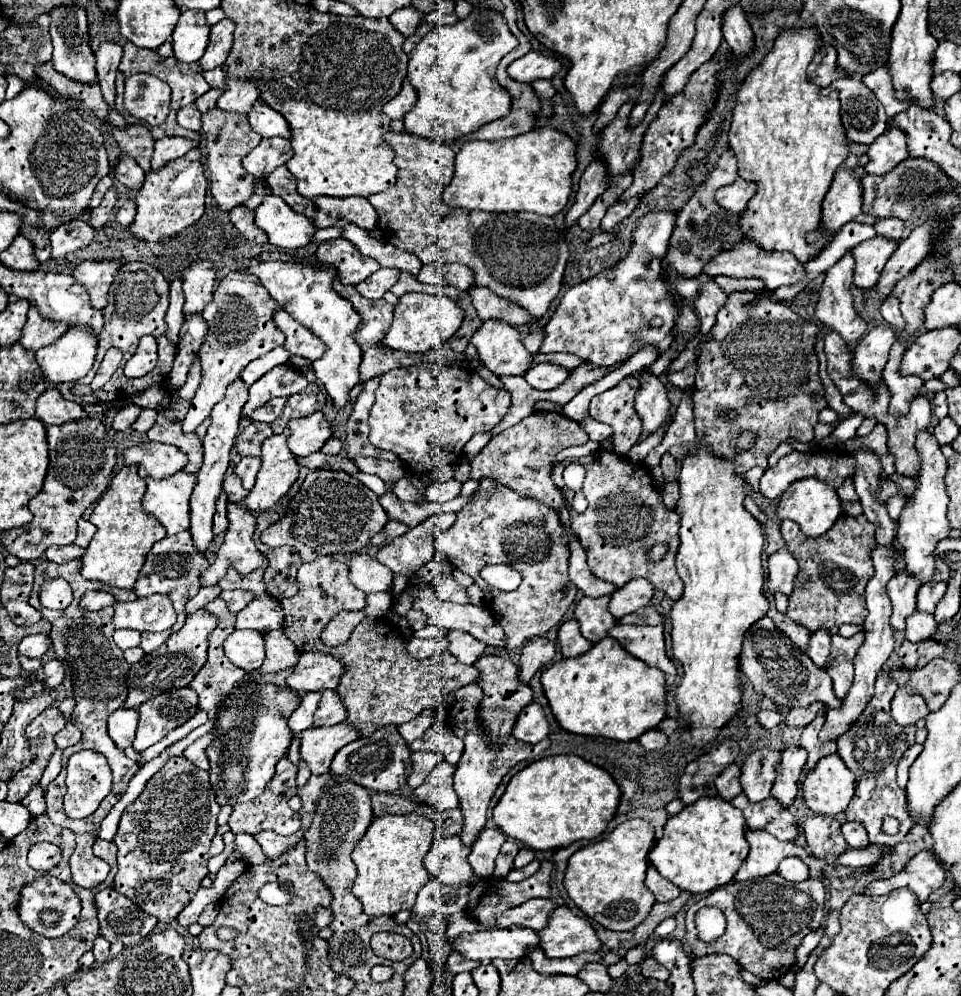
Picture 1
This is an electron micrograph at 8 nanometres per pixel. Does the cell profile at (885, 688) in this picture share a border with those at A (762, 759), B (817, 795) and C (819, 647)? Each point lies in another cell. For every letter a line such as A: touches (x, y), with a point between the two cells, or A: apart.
A: apart
B: touches (852, 772)
C: apart

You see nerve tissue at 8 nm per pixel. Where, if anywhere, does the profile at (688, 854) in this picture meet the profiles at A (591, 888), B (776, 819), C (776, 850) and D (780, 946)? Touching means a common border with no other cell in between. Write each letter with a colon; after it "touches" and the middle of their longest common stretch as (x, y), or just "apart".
A: touches (649, 852)
B: touches (741, 812)
C: touches (747, 854)
D: touches (722, 886)

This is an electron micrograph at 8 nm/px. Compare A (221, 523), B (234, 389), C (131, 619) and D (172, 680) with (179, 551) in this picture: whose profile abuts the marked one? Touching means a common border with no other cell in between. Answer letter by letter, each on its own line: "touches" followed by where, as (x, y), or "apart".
A: apart
B: touches (194, 543)
C: touches (173, 609)
D: touches (168, 637)

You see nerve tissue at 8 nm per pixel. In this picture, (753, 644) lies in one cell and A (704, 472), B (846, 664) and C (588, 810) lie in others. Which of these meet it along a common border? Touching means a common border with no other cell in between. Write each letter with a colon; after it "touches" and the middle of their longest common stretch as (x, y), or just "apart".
A: touches (744, 637)
B: touches (832, 684)
C: apart

